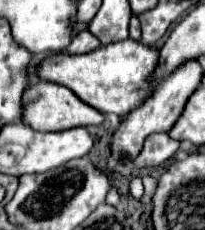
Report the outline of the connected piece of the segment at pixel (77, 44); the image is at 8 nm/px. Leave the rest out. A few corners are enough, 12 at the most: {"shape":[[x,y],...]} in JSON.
{"shape":[[88,31],[74,35],[68,53],[88,53],[100,41]]}

